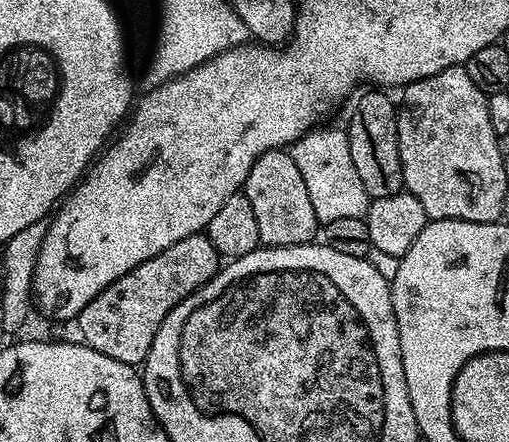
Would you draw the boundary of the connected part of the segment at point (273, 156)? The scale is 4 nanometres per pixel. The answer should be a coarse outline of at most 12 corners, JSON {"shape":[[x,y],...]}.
{"shape":[[286,149],[249,168],[242,194],[263,246],[300,246],[321,225]]}

